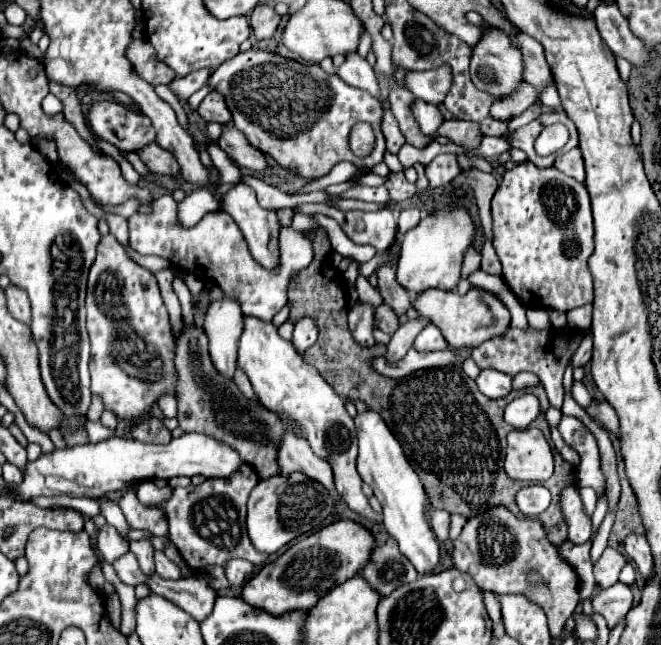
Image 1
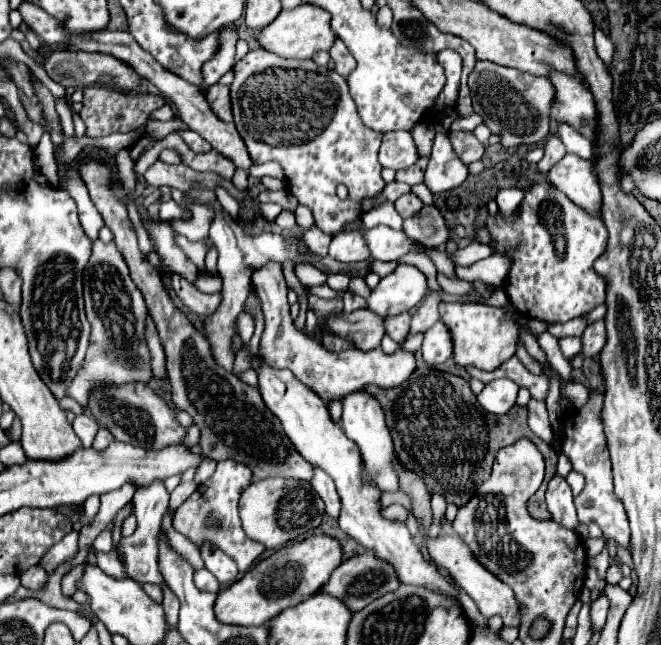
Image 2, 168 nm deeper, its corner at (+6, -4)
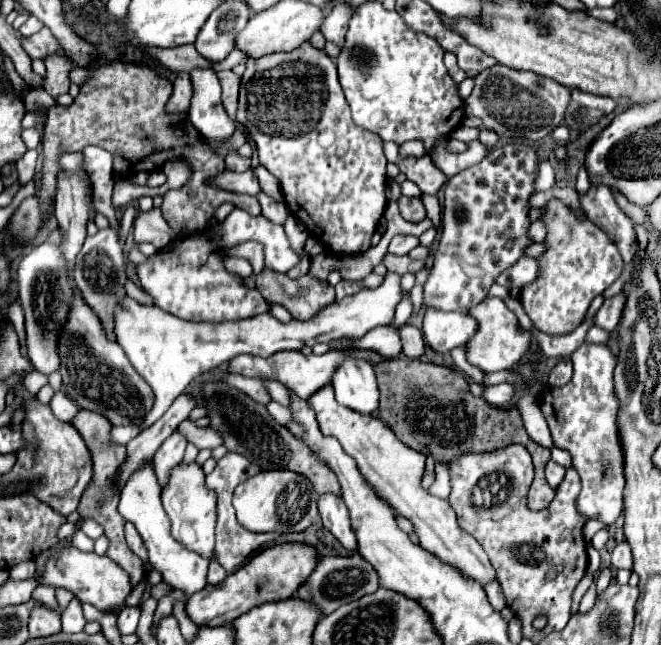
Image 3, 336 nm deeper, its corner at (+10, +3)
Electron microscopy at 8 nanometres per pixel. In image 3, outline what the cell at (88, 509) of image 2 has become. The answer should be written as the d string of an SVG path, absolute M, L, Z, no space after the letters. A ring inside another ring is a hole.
M386 273L384 283L378 289L360 289L356 295L344 297L342 301L334 301L328 307L320 309L318 315L314 315L308 321L298 321L292 319L288 323L278 321L276 317L272 317L270 313L262 313L256 317L248 317L248 319L238 319L238 321L222 321L222 323L194 323L194 321L184 321L180 317L174 317L172 313L166 313L158 307L152 305L142 305L134 299L130 299L128 295L122 299L122 305L118 305L118 309L114 309L114 335L116 341L120 343L120 347L126 351L130 363L134 365L134 369L146 379L146 383L152 387L154 391L154 405L150 409L150 413L144 417L142 425L128 425L128 427L114 427L112 429L112 441L126 445L126 441L134 439L140 431L144 431L146 427L150 427L154 421L158 421L166 409L172 405L172 401L198 377L204 375L212 369L216 369L218 365L230 361L236 355L254 355L254 357L270 357L278 351L300 351L304 345L306 347L314 347L316 343L328 343L340 337L364 337L370 329L378 327L378 325L390 325L394 319L394 307L400 303L402 299L402 289L400 289L400 277L396 273Z

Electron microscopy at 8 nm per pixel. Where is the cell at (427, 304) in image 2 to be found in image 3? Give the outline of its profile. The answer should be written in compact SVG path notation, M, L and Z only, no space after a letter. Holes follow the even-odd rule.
M506 143L502 147L494 147L478 165L464 169L454 175L446 183L446 201L442 209L442 227L440 227L440 243L434 253L434 265L424 283L424 303L442 311L466 311L474 305L482 303L488 295L488 289L496 283L498 273L514 265L514 261L524 257L532 239L528 235L530 229L530 203L528 199L534 193L534 181L538 175L540 157L534 147L524 143Z

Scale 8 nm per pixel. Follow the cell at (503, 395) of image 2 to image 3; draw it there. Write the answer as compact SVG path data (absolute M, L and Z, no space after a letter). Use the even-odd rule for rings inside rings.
M500 383L484 389L482 395L490 405L502 407L502 405L512 405L514 403L514 387L510 383Z

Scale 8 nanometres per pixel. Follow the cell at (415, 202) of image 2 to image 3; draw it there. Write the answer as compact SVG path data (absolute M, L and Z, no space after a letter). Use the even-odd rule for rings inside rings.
M400 197L398 203L400 203L400 213L406 221L418 223L426 217L426 209L424 209L420 197Z

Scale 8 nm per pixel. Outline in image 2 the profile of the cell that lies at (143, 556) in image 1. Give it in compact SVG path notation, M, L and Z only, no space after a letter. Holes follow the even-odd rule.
M156 482L156 484L150 484L148 488L136 490L136 494L132 498L134 516L138 518L138 528L132 536L120 540L118 554L122 556L122 560L126 564L128 576L140 584L144 584L144 582L158 584L162 580L162 574L158 572L158 544L160 544L158 538L160 538L160 520L168 508L168 498L170 498L170 494L166 492L162 482Z

